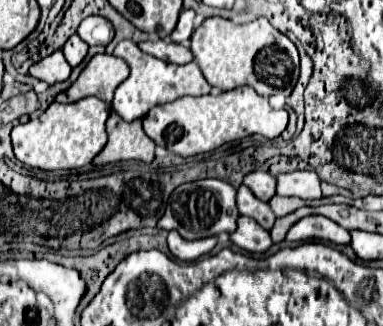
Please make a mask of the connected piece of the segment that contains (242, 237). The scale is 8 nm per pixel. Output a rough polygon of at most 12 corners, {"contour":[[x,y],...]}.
{"contour":[[239,217],[231,241],[249,251],[271,247],[269,231],[255,219]]}

